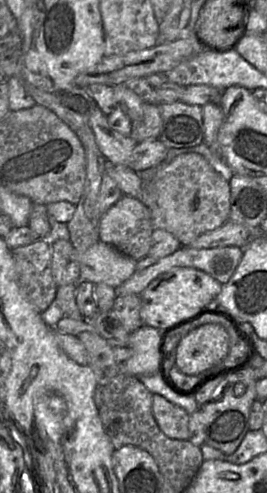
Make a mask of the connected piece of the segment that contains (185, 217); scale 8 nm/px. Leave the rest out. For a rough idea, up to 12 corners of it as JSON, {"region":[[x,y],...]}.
{"region":[[197,153],[140,173],[155,229],[221,227],[230,184]]}

